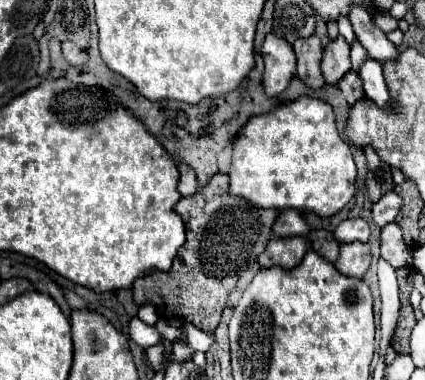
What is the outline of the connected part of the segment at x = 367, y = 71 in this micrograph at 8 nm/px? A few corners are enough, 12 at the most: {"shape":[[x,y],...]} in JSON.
{"shape":[[368,58],[358,72],[378,108],[396,108],[382,66]]}

